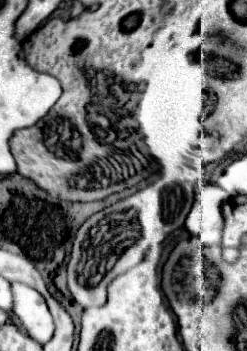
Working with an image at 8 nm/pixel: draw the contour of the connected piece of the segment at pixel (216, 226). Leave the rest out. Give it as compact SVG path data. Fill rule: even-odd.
M200 183L196 187L196 201L186 219L186 229L200 237L202 245L214 245L220 241L222 233L222 203L228 199L218 185Z

